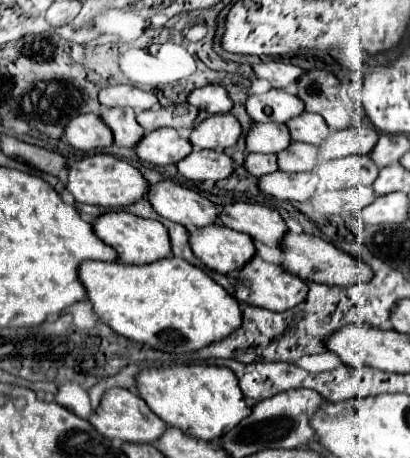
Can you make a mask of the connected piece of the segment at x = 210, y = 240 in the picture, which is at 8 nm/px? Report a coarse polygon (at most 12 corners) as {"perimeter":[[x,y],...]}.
{"perimeter":[[218,223],[190,231],[190,249],[218,273],[256,253],[250,235]]}

